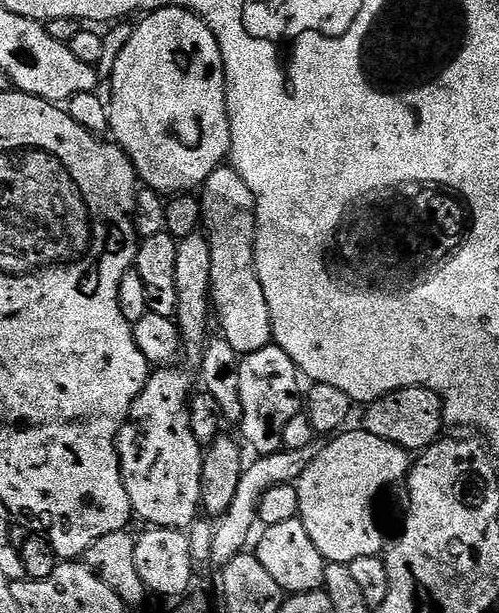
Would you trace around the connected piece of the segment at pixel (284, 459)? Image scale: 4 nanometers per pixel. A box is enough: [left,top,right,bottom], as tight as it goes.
[209,445,318,568]

